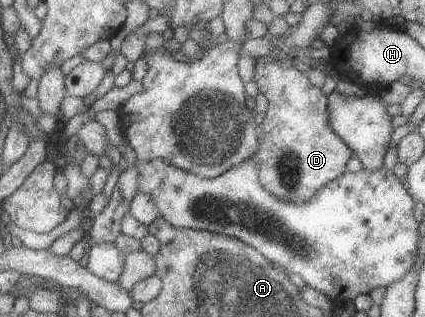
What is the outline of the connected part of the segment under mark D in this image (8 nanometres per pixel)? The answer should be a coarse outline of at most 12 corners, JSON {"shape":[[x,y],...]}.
{"shape":[[291,58],[254,59],[260,188],[308,202],[345,172],[327,98]]}

